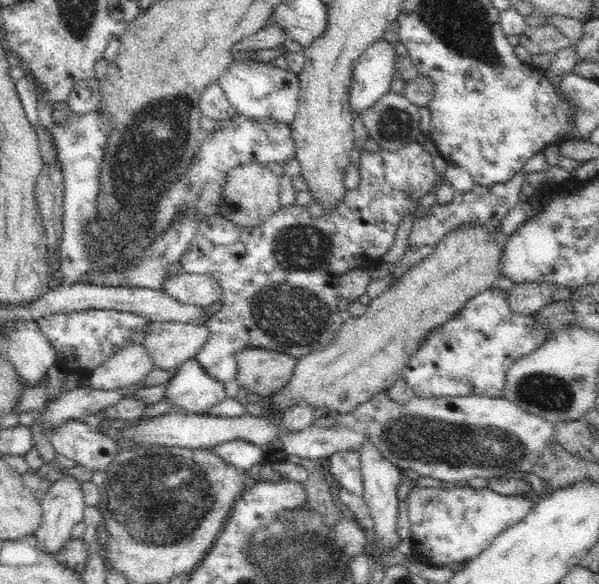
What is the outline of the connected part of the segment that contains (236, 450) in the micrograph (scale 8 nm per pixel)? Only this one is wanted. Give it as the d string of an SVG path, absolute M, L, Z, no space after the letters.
M238 438L231 440L231 442L218 444L211 450L229 464L241 470L254 470L268 456L263 447Z

